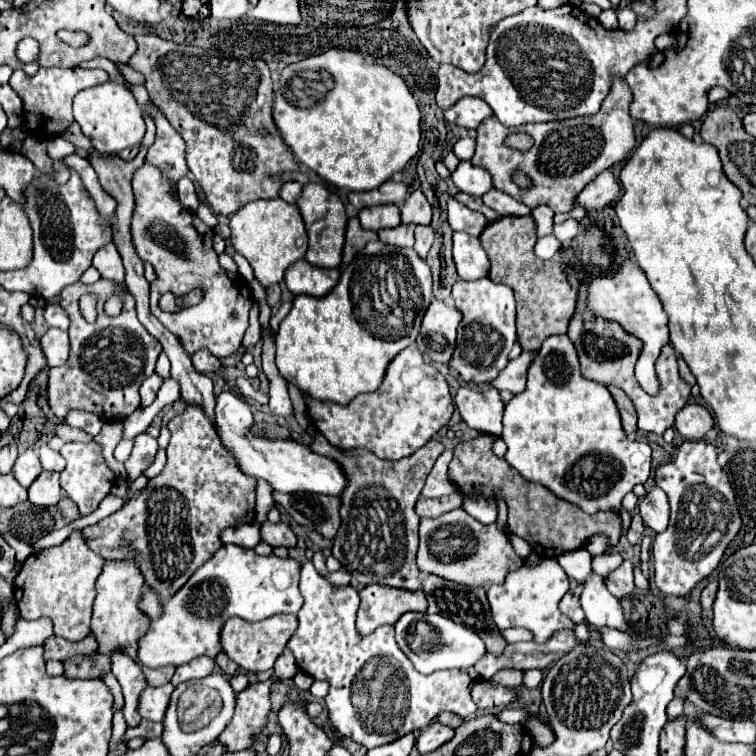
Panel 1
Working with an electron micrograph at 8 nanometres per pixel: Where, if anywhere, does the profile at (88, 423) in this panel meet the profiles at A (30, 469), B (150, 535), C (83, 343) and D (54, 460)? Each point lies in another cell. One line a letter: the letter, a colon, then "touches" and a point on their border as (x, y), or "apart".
A: apart
B: apart
C: touches (86, 412)
D: apart

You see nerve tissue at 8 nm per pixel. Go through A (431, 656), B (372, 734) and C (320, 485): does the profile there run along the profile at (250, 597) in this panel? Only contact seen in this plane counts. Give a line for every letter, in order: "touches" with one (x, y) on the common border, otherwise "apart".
A: apart
B: touches (299, 589)
C: apart

